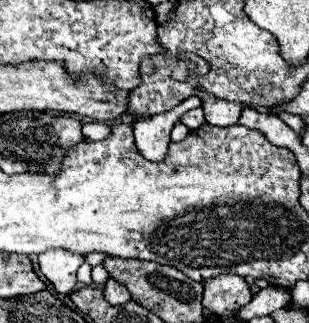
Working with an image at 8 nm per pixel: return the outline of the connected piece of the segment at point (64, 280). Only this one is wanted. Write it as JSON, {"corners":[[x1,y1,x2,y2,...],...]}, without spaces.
{"corners":[[49,249,39,255,41,273,53,283,57,293,69,295,77,285,77,269,85,263,85,255,67,249]]}

